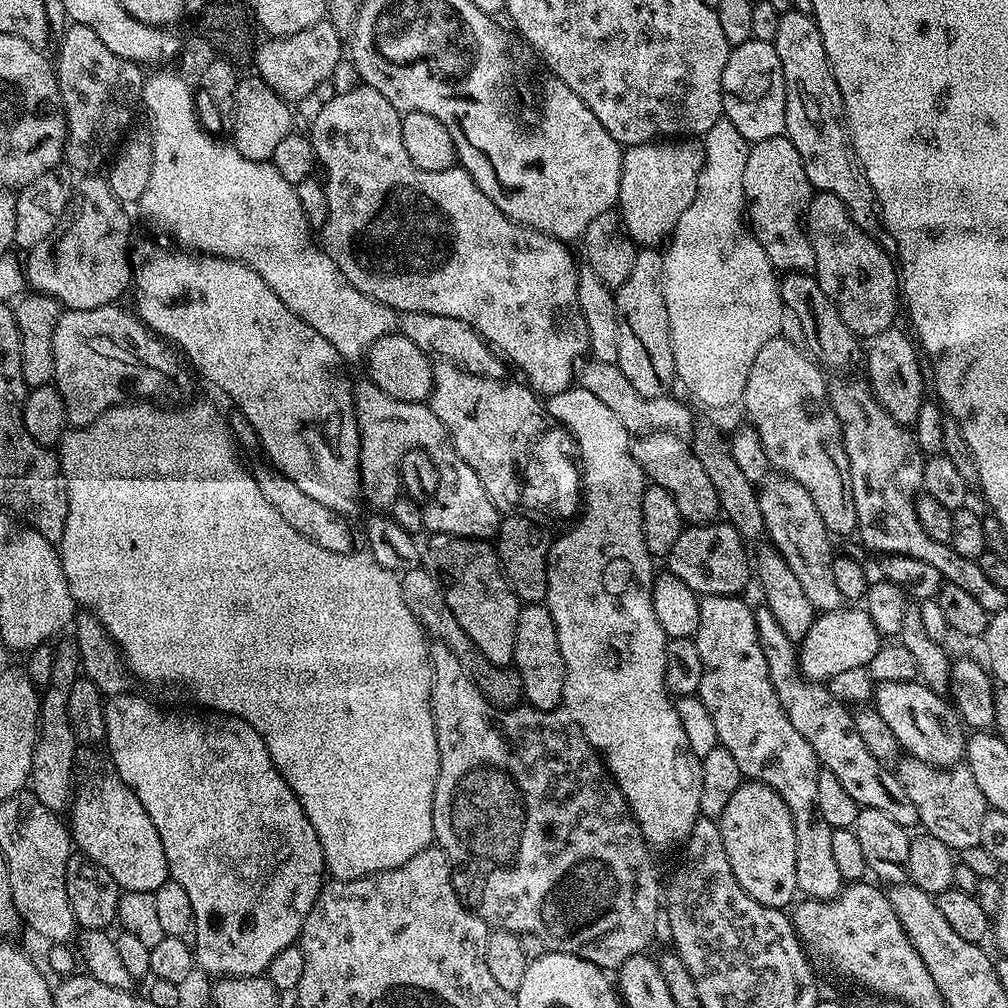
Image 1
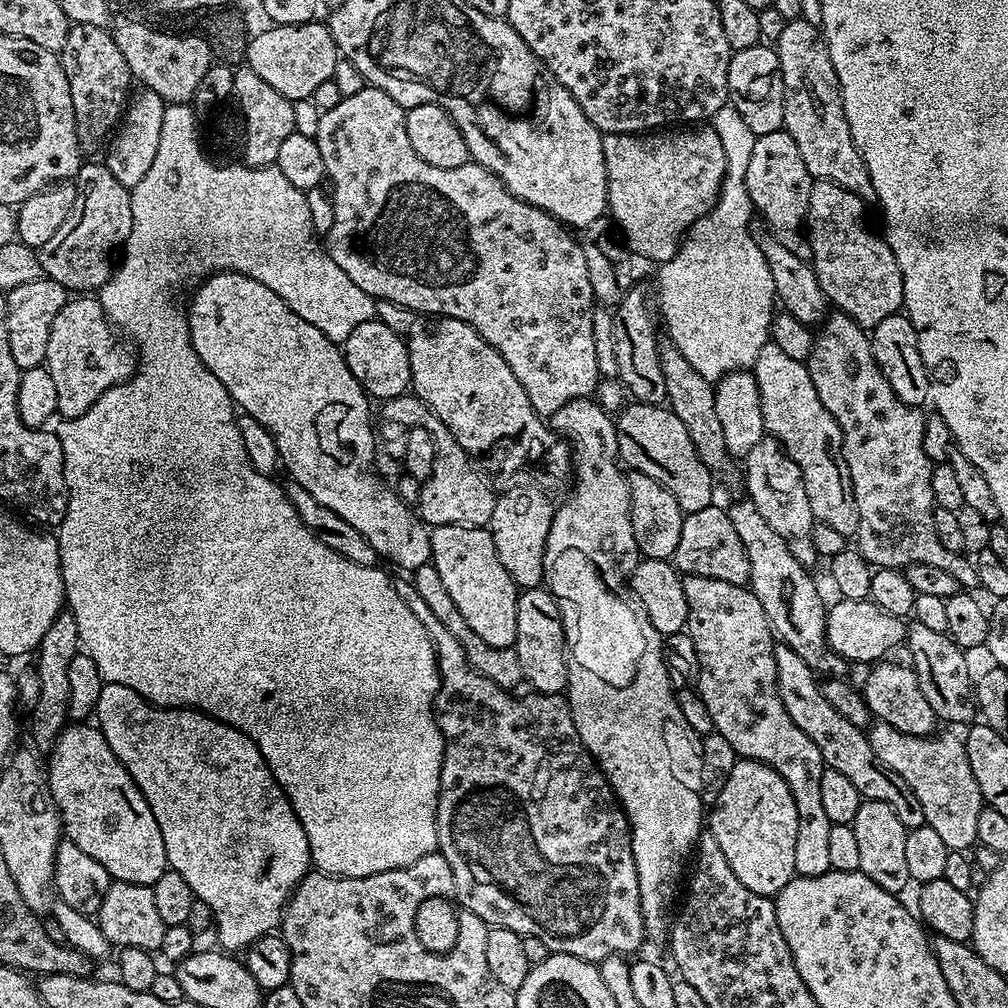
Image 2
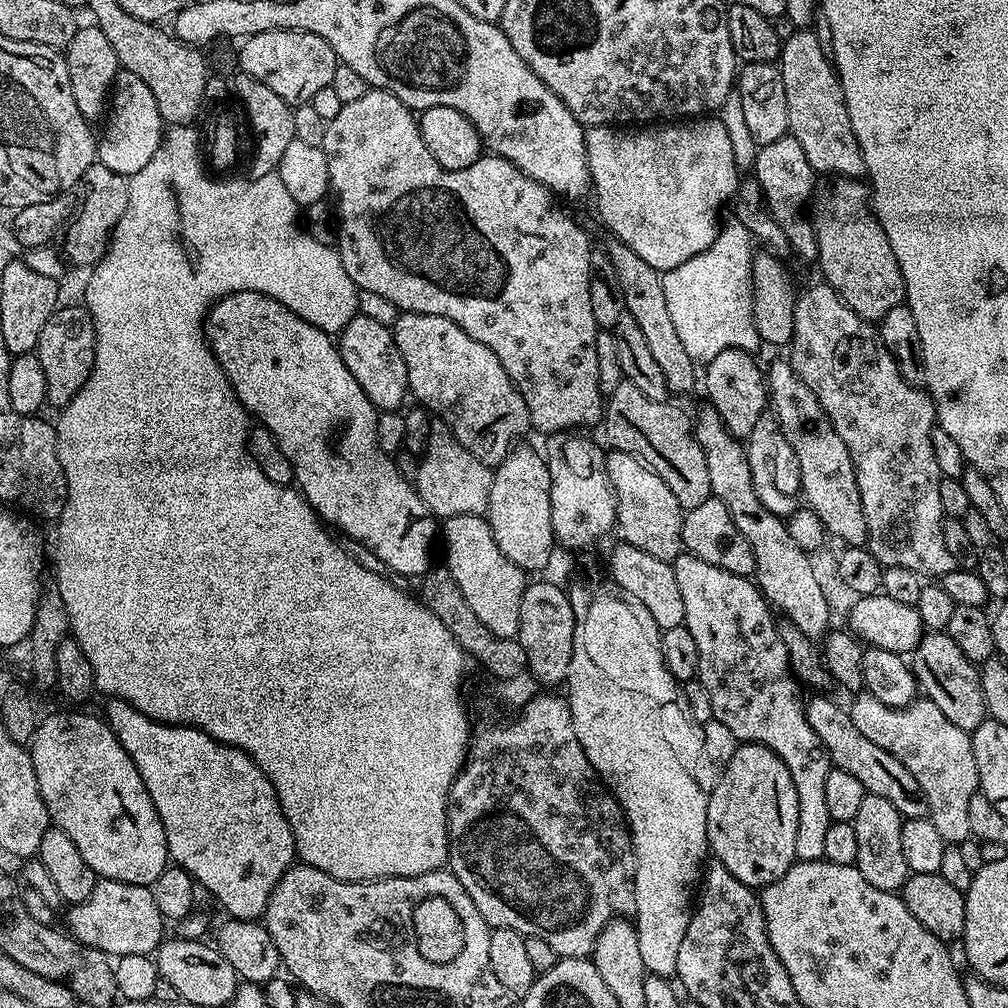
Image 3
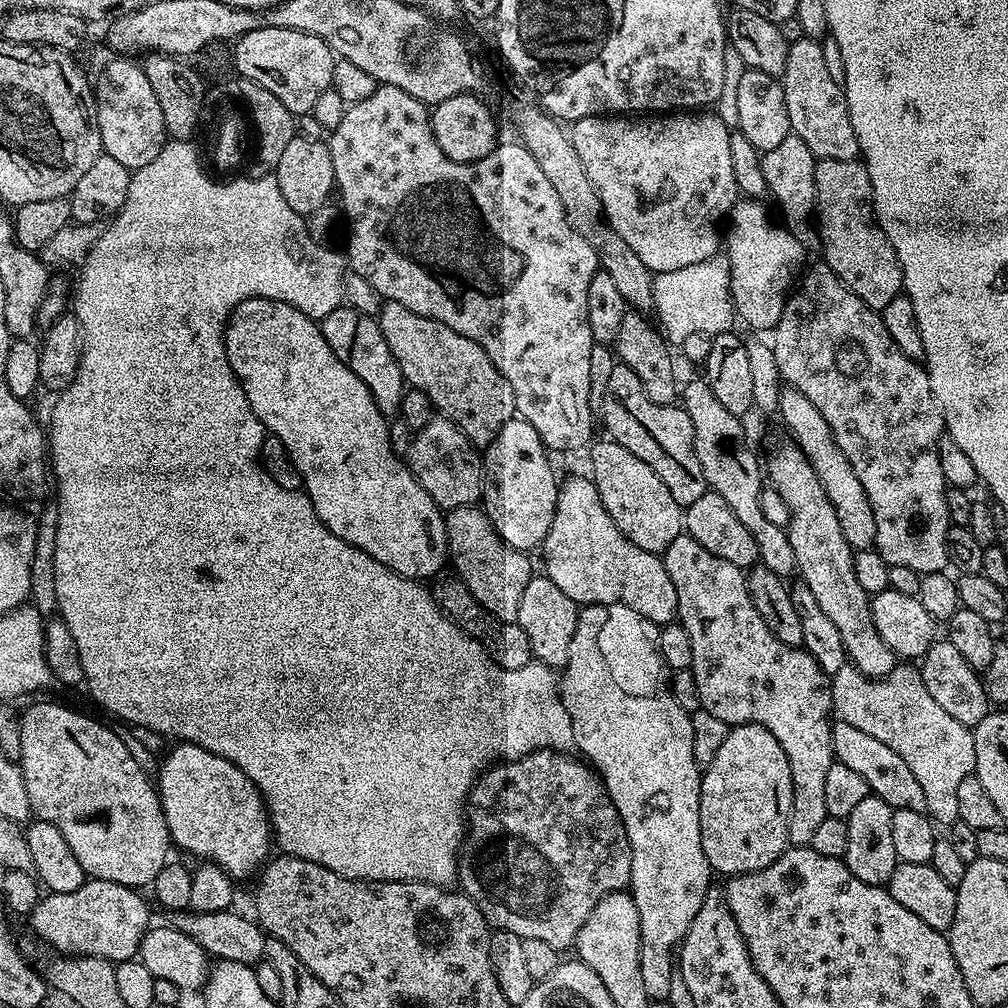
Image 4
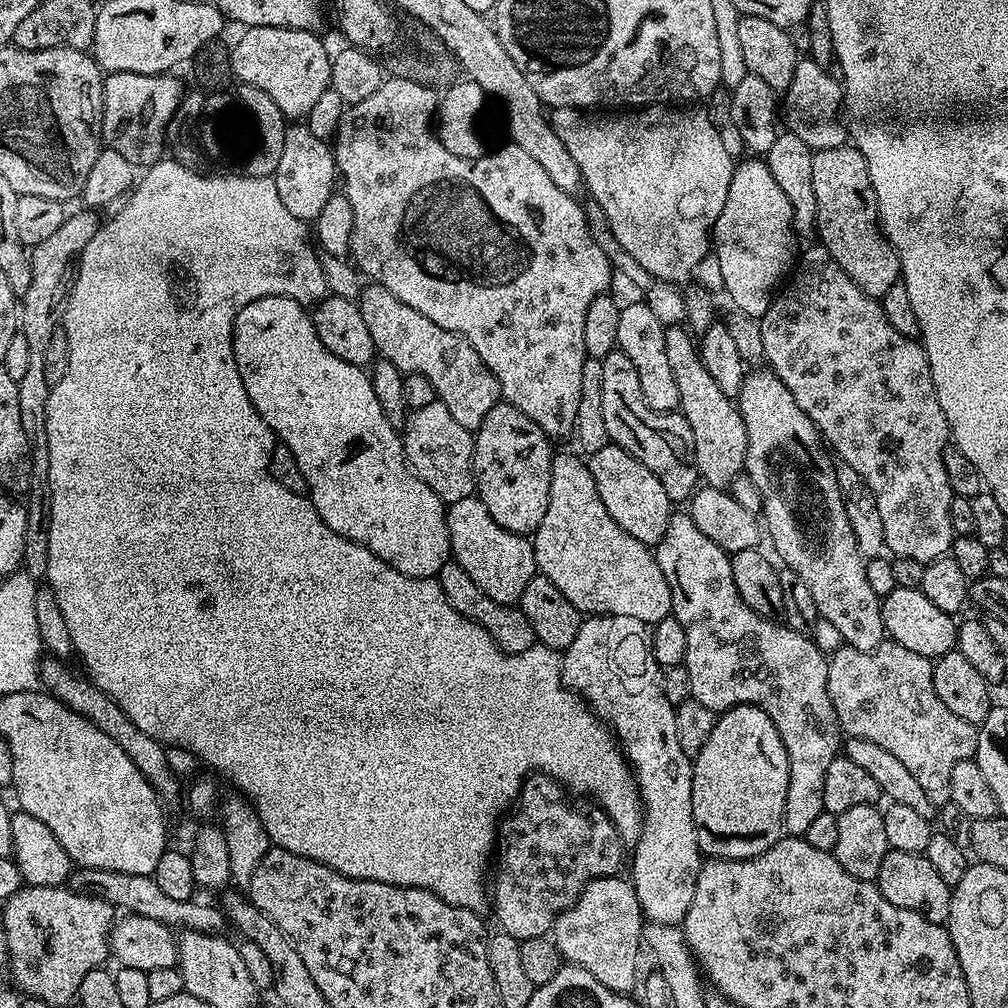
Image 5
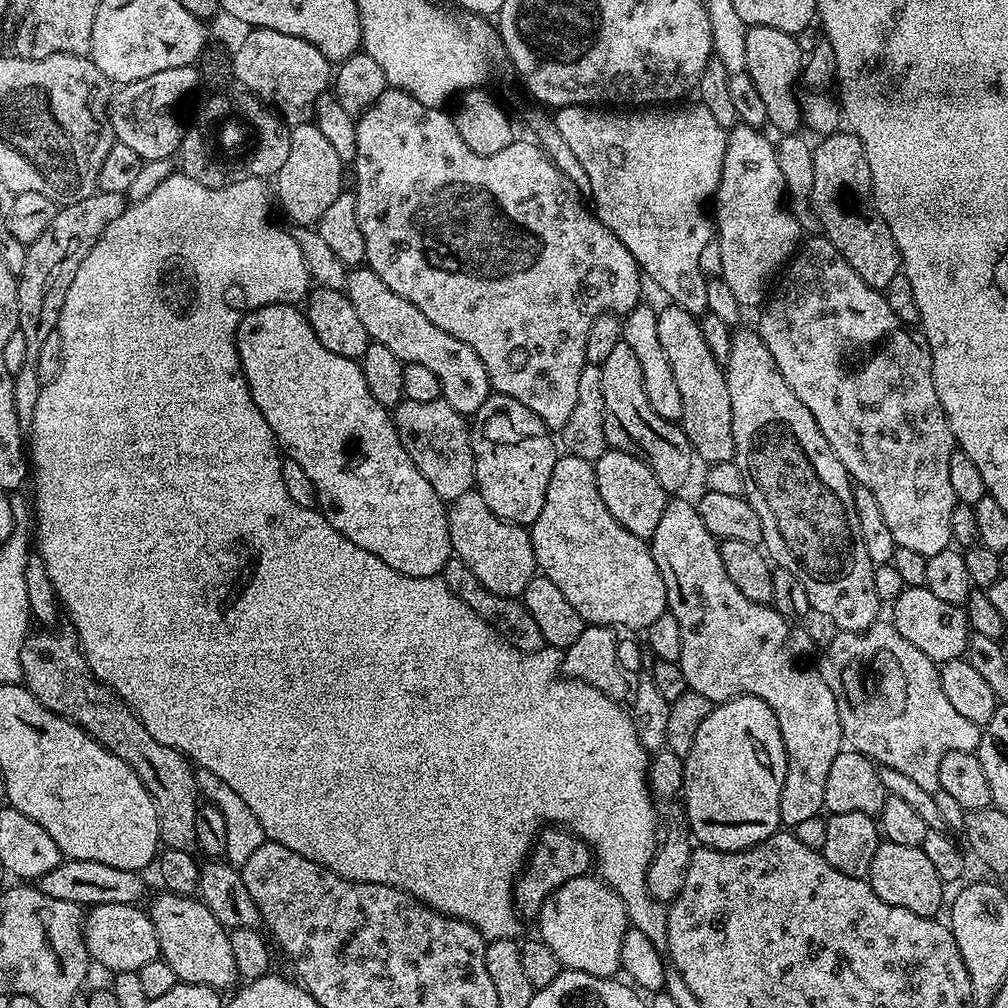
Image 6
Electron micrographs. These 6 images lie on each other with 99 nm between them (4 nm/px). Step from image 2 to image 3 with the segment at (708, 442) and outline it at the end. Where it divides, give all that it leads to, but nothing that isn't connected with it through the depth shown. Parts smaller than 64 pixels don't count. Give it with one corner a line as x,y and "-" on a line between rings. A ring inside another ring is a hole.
612,238
609,241
606,251
612,263
611,275
614,277
616,285
620,287
620,297
624,299
624,311
634,318
634,322
638,322
642,335
646,337
646,347
650,349
654,362
658,362
658,370
662,370
662,378
666,378
669,393
694,391
696,386
698,388
697,365
690,358
690,354
686,354
686,346
682,346
682,338
678,338
678,329
674,327
674,321
670,319
670,310
666,310
663,275
657,272
654,266
650,266
650,262
638,258
638,254
634,254
634,250
630,250
630,246
626,246
621,240

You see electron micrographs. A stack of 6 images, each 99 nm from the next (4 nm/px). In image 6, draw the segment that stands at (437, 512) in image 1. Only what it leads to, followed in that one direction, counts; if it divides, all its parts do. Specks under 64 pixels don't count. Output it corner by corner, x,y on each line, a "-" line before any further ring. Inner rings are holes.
442,398
434,402
401,400
391,413
396,433
414,466
422,470
422,478
434,486
434,494
445,502
462,498
473,491
476,482
476,463
472,453
472,433
469,421
454,406

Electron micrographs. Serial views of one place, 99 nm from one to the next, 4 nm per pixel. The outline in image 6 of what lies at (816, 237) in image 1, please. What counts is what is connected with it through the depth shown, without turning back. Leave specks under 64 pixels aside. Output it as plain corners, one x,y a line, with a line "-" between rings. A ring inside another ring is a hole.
851,130
833,132
832,135
823,137
813,147
814,154
814,190
812,191
812,208
820,219
820,232
846,258
846,262
872,288
883,290
890,286
890,278
901,275
902,265
900,251
890,234
890,226
880,217
876,208
876,199
872,197
872,175
870,162
866,162
866,150
862,146
856,133

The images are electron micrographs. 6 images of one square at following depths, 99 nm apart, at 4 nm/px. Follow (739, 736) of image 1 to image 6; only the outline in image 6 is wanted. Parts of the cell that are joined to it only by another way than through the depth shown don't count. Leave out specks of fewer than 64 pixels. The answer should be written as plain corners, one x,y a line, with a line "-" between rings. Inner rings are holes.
672,498
665,503
650,547
658,574
662,574
662,582
666,586
668,611
678,618
678,626
682,626
682,654
678,661
682,674
686,674
689,689
702,694
702,698
707,700
723,702
734,696
757,696
772,707
788,755
780,799
780,823
794,826
805,818
821,815
825,811
826,777
845,739
834,694
820,676
814,660
812,664
812,640
781,612
766,604
750,602
750,598
746,598
746,594
730,582
726,566
722,566
719,543
710,530
702,526
695,503
691,499
676,499
680,498

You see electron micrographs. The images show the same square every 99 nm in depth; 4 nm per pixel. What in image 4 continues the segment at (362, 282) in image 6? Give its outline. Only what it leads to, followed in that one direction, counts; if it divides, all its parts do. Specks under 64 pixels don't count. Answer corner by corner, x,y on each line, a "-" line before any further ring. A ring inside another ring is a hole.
384,300
378,319
382,338
386,338
386,346
390,346
390,354
394,354
394,362
398,362
405,381
422,390
430,398
433,409
453,420
477,450
487,448
501,426
517,415
510,382
502,378
478,342
462,338
462,334
434,318
406,310
402,302

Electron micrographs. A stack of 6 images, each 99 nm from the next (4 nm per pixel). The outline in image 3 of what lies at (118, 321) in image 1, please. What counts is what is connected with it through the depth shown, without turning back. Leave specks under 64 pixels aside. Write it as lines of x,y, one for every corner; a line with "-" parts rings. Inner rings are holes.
77,306
77,308
64,307
57,307
56,313
50,318
50,322
46,322
46,326
42,326
42,334
38,334
38,346
35,350
38,362
42,362
42,374
46,374
47,403
53,404
53,409
56,410
67,406
74,398
74,394
78,394
78,390
82,390
86,378
90,378
92,373
94,354
96,353
96,331
88,309
83,306

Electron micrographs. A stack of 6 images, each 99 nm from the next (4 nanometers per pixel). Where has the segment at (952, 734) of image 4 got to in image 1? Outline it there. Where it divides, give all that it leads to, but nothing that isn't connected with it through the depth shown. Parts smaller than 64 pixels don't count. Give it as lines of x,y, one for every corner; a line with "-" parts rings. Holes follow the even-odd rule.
904,758
899,764
898,775
906,794
910,794
910,802
914,802
914,810
918,810
919,827
934,838
942,838
953,850
980,846
982,818
990,809
967,763
935,768
921,760

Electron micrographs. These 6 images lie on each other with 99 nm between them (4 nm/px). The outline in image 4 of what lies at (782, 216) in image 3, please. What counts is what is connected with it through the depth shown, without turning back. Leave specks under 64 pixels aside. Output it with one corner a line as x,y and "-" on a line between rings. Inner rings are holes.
788,135
782,138
774,150
763,153
760,157
762,162
762,175
765,178
767,195
776,199
780,207
782,223
805,250
816,250
820,247
820,229
816,227
816,183
814,182
814,170
816,169
816,156
802,142
802,138

